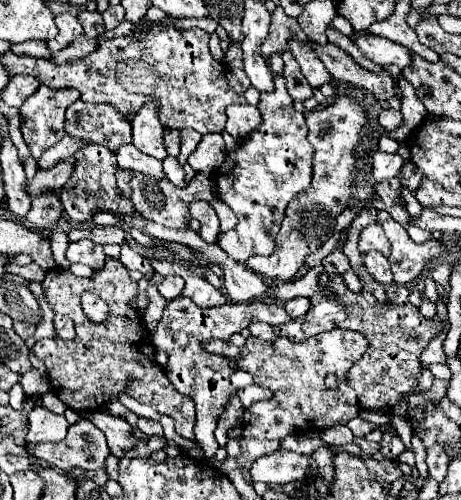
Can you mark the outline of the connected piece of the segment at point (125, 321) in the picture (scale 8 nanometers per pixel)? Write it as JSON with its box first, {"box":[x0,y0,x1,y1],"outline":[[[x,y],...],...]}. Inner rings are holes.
{"box":[31,258,193,438],"outline":[[[107,258],[105,266],[91,278],[77,278],[69,270],[53,268],[45,274],[41,286],[53,312],[69,316],[75,322],[77,332],[73,340],[39,340],[31,348],[31,352],[47,366],[49,384],[57,398],[67,408],[79,414],[89,414],[103,410],[109,402],[117,402],[119,394],[127,394],[137,402],[155,408],[159,414],[171,416],[175,420],[177,434],[183,438],[193,438],[193,402],[173,388],[163,366],[157,364],[155,348],[151,346],[151,334],[145,328],[141,314],[131,306],[137,296],[139,284],[129,278],[129,270],[123,266],[123,262]],[[83,292],[93,292],[109,304],[109,316],[105,322],[93,324],[85,320],[85,314],[81,310]]]}

